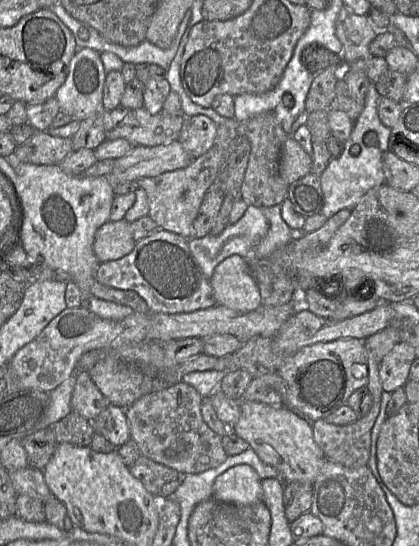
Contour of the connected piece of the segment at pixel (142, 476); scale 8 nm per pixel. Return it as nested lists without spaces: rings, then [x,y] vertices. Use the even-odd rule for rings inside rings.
[[[141,454],[129,466],[129,471],[152,495],[158,495],[159,490],[166,482],[179,477],[179,472],[175,469],[157,463]]]

